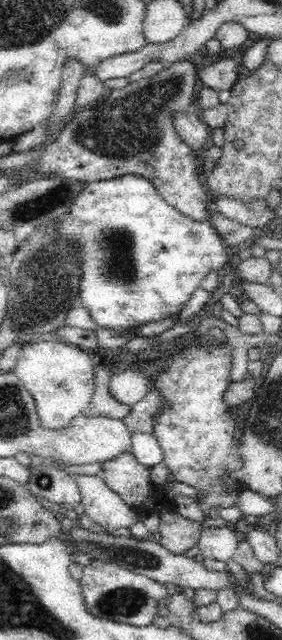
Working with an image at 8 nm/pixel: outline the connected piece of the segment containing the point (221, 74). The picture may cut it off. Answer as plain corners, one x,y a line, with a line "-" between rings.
224,56
224,58
219,58
216,62
201,70
199,80
204,87
212,90
231,90
234,83
242,76
242,74
237,73
238,69
242,69
241,63
237,64
236,68
232,56

